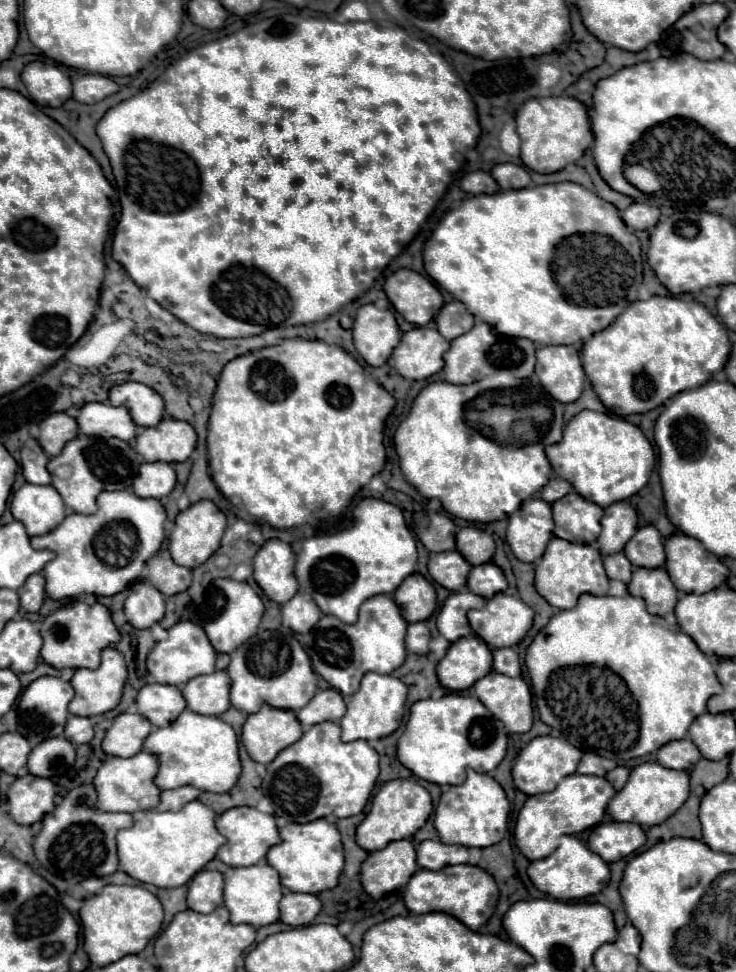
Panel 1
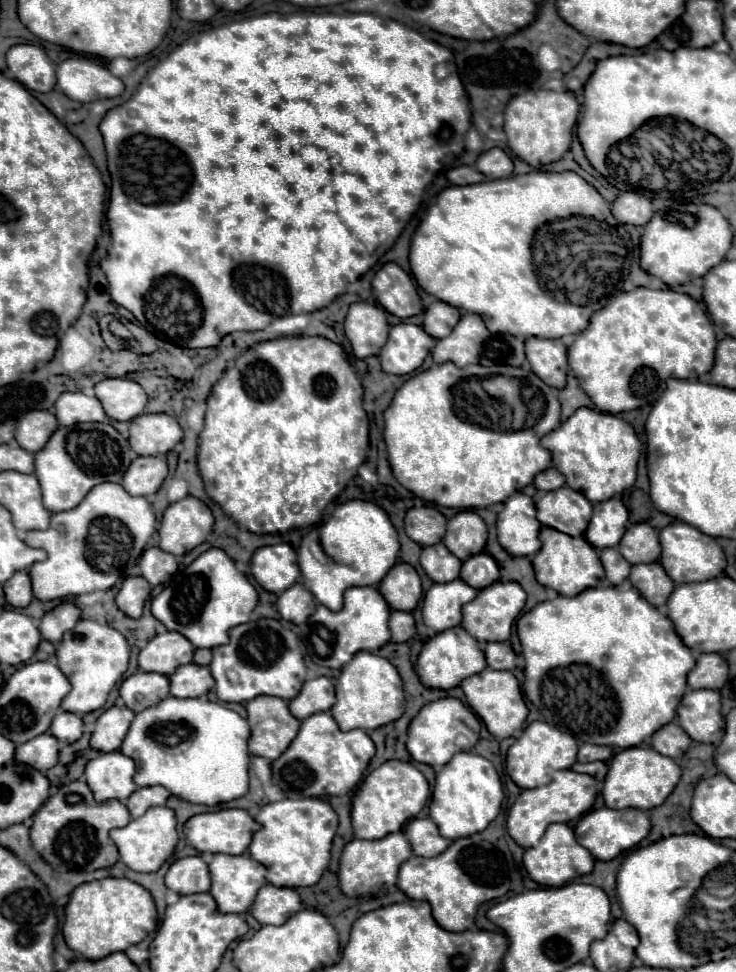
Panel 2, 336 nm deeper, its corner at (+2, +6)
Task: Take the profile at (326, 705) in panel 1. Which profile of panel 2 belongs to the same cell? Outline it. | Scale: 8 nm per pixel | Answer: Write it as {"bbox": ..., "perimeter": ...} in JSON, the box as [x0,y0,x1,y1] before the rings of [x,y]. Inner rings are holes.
{"bbox":[290,677,334,719],"perimeter":[[[328,677],[308,679],[300,695],[290,701],[290,713],[296,719],[306,719],[320,711],[330,711],[334,707],[334,685]]]}

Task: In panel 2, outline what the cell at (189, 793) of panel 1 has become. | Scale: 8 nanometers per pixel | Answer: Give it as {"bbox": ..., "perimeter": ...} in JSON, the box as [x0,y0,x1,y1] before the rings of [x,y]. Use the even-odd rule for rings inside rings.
{"bbox":[126,785,170,817],"perimeter":[[[152,785],[152,787],[140,787],[136,789],[128,801],[126,801],[126,807],[130,811],[132,817],[140,817],[144,815],[150,807],[154,805],[164,805],[166,799],[170,797],[170,791],[162,785]]]}

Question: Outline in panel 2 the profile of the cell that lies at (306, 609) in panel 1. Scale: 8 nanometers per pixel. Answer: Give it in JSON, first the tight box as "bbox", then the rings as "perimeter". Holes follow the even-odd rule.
{"bbox":[276,583,318,623],"perimeter":[[[296,583],[278,597],[276,607],[284,621],[304,623],[314,613],[318,603],[310,591],[306,591],[300,583]]]}

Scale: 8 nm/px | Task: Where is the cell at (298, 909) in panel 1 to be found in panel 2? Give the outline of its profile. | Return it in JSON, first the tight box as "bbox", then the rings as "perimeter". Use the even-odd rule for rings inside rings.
{"bbox":[250,885,302,925],"perimeter":[[[264,885],[258,891],[250,913],[262,925],[282,925],[300,909],[302,909],[302,899],[296,889],[282,889],[282,887],[274,887],[274,885]]]}

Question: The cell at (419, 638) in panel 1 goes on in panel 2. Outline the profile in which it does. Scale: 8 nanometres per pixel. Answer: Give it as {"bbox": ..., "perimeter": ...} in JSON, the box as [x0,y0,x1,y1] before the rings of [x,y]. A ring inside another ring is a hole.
{"bbox":[390,611,416,643],"perimeter":[[[392,611],[392,615],[390,615],[390,631],[392,631],[392,643],[410,641],[416,635],[416,623],[414,623],[412,613]]]}

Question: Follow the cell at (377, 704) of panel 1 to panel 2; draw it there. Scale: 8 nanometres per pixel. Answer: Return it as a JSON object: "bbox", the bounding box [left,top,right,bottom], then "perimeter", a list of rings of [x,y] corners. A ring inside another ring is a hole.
{"bbox":[332,651,404,731],"perimeter":[[[368,651],[356,653],[352,661],[342,667],[336,683],[336,699],[338,701],[332,707],[332,717],[342,731],[378,729],[400,719],[404,713],[404,689],[396,667],[390,665],[384,657]]]}

